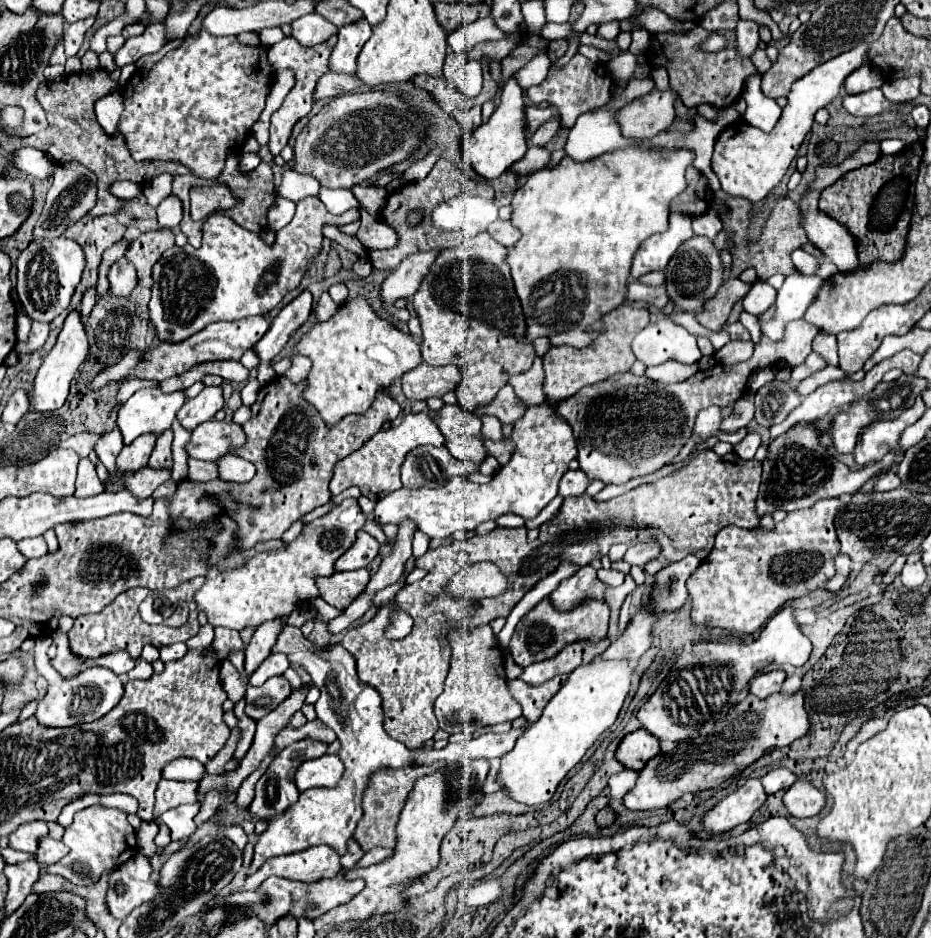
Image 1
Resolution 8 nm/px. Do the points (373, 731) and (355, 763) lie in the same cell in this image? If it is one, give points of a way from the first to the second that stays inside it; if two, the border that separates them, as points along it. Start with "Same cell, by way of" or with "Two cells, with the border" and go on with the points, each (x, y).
Same cell, by way of (369, 748)

